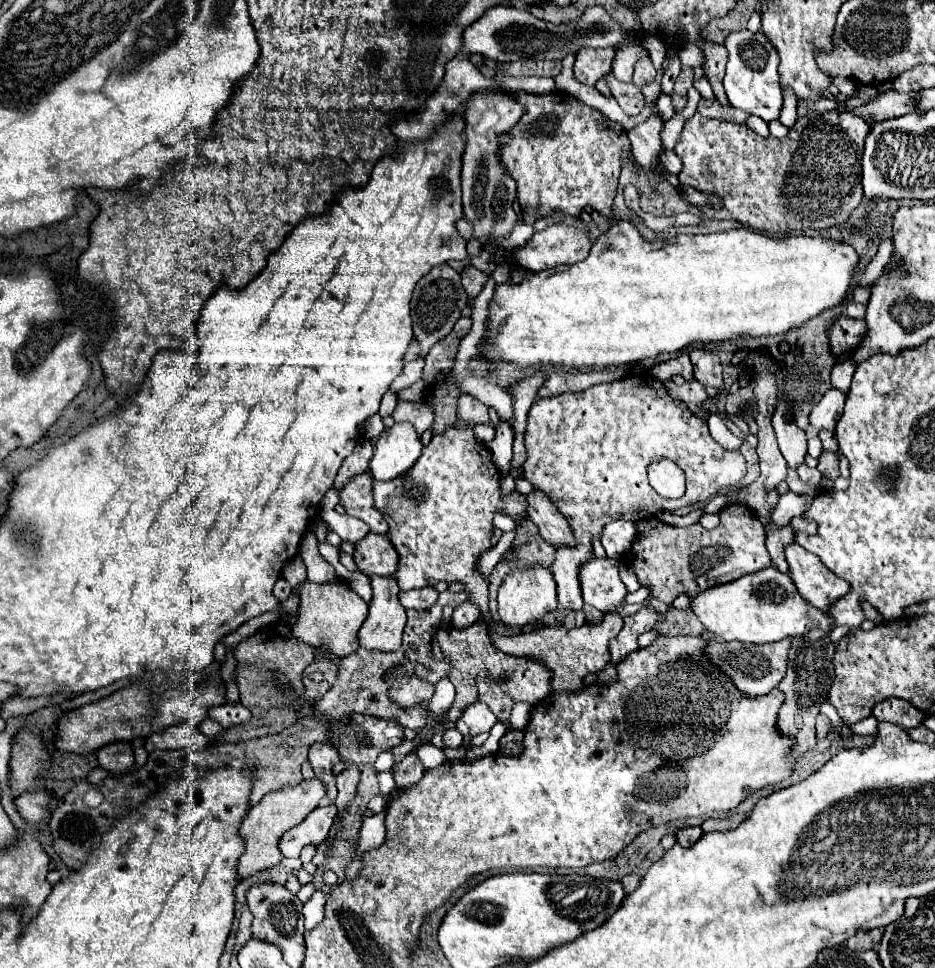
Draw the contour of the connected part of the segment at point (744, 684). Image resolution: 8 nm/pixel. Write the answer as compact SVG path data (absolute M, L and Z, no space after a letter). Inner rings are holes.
M712 640L706 648L706 654L712 664L716 664L724 674L728 674L740 692L746 696L764 696L780 684L788 666L790 640L780 640L772 644L744 644L744 642L716 642Z

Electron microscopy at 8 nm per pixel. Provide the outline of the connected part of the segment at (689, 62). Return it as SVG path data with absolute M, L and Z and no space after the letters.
M688 42L680 48L680 62L686 64L686 66L696 66L696 68L702 68L704 64L704 54L700 48L696 48L696 44Z

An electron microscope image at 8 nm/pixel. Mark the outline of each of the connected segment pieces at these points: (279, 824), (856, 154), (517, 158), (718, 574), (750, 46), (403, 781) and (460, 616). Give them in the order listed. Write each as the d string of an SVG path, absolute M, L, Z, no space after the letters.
M312 778L312 780L302 780L300 784L292 786L292 788L284 788L280 792L270 792L268 796L264 796L258 804L254 804L240 828L240 836L244 836L244 846L246 852L240 858L240 878L246 878L258 870L266 870L272 868L276 864L280 864L280 860L284 858L278 850L278 842L282 838L284 832L288 832L290 828L298 826L316 806L318 802L326 796L326 788L324 784L320 784L320 780Z
M830 110L830 112L824 112L824 114L818 114L818 112L812 112L812 114L808 114L808 116L804 116L804 118L798 118L796 120L796 124L794 124L794 128L790 128L790 136L786 136L786 138L774 138L774 136L770 136L770 138L762 138L762 136L758 136L758 134L754 134L754 130L750 130L748 126L744 126L744 124L734 124L734 122L726 122L726 120L716 120L716 118L704 118L704 116L700 116L700 114L694 114L686 124L684 124L684 130L682 130L682 134L680 134L680 140L676 142L676 146L674 146L674 152L680 156L680 160L682 160L682 164L684 164L684 168L682 168L682 172L678 174L678 178L680 178L680 186L678 186L678 190L682 188L682 186L694 186L694 188L700 188L702 192L712 192L712 194L718 194L718 196L722 196L722 200L724 200L724 208L722 210L712 210L712 208L702 208L702 212L704 212L704 216L708 216L708 218L720 218L720 220L738 220L740 224L744 224L744 226L750 226L752 230L760 230L760 232L778 232L778 234L804 234L804 232L814 232L814 230L824 230L824 228L832 228L832 226L836 226L836 224L844 224L846 220L848 220L848 216L850 216L850 212L860 204L860 200L862 200L862 152L864 152L864 138L866 138L866 134L870 132L870 126L860 118L860 116L852 116L852 114L848 114L848 112L836 112L836 110Z
M562 90L550 94L518 92L516 100L526 106L526 114L508 136L502 136L500 154L504 168L518 182L524 222L534 224L554 210L580 218L584 206L592 206L606 218L614 216L612 202L618 188L622 152L630 148L624 128Z
M730 504L720 510L720 524L714 530L704 530L700 524L674 528L652 518L654 530L638 534L632 542L630 564L636 568L640 584L652 586L652 596L668 606L678 594L694 598L698 592L732 582L744 574L768 568L770 556L764 548L764 526L744 504Z
M738 30L732 32L724 46L728 48L728 64L724 76L724 88L730 100L730 106L744 110L746 114L756 114L766 122L778 120L782 110L780 96L780 78L778 78L778 52L772 48L770 40L762 32Z
M410 752L402 762L392 766L392 774L394 774L394 782L396 788L404 790L408 786L414 786L422 776L424 776L424 768L422 764L416 760L414 752Z
M464 602L464 604L456 606L456 610L454 610L454 614L452 614L452 624L454 624L456 628L468 628L468 626L472 626L478 618L480 618L478 606L474 606L472 602Z

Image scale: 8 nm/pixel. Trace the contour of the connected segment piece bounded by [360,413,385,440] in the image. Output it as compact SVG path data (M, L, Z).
M375 414L374 418L368 418L368 422L364 422L362 424L362 430L360 430L360 434L364 436L364 438L368 438L368 440L372 440L372 438L376 438L382 430L385 429L382 418L380 418L380 414Z

